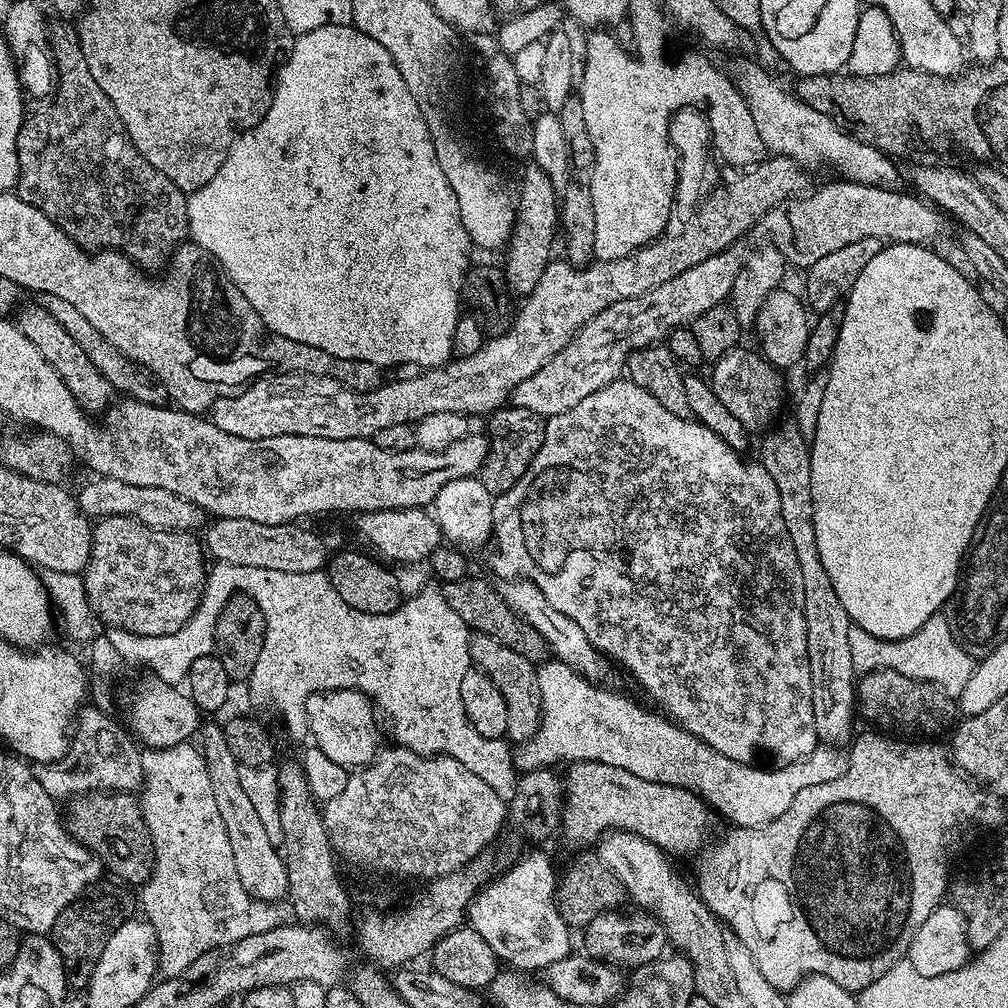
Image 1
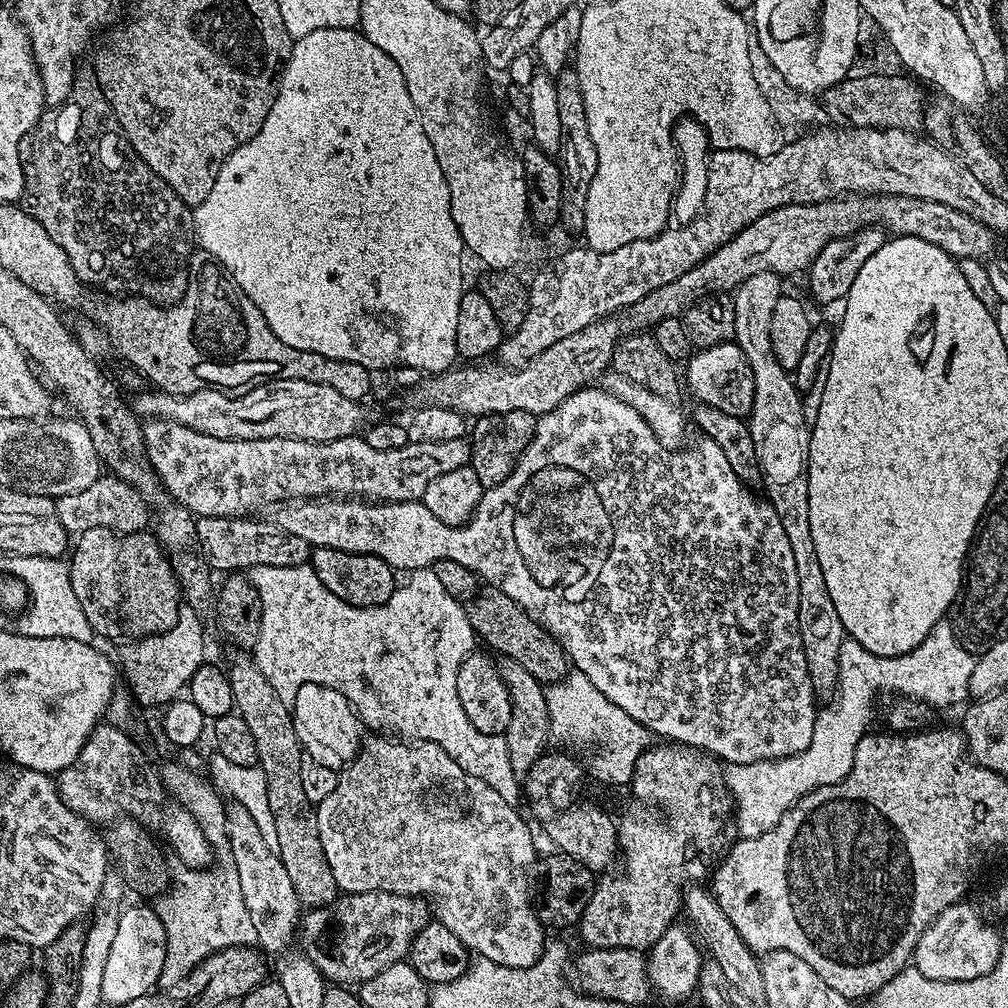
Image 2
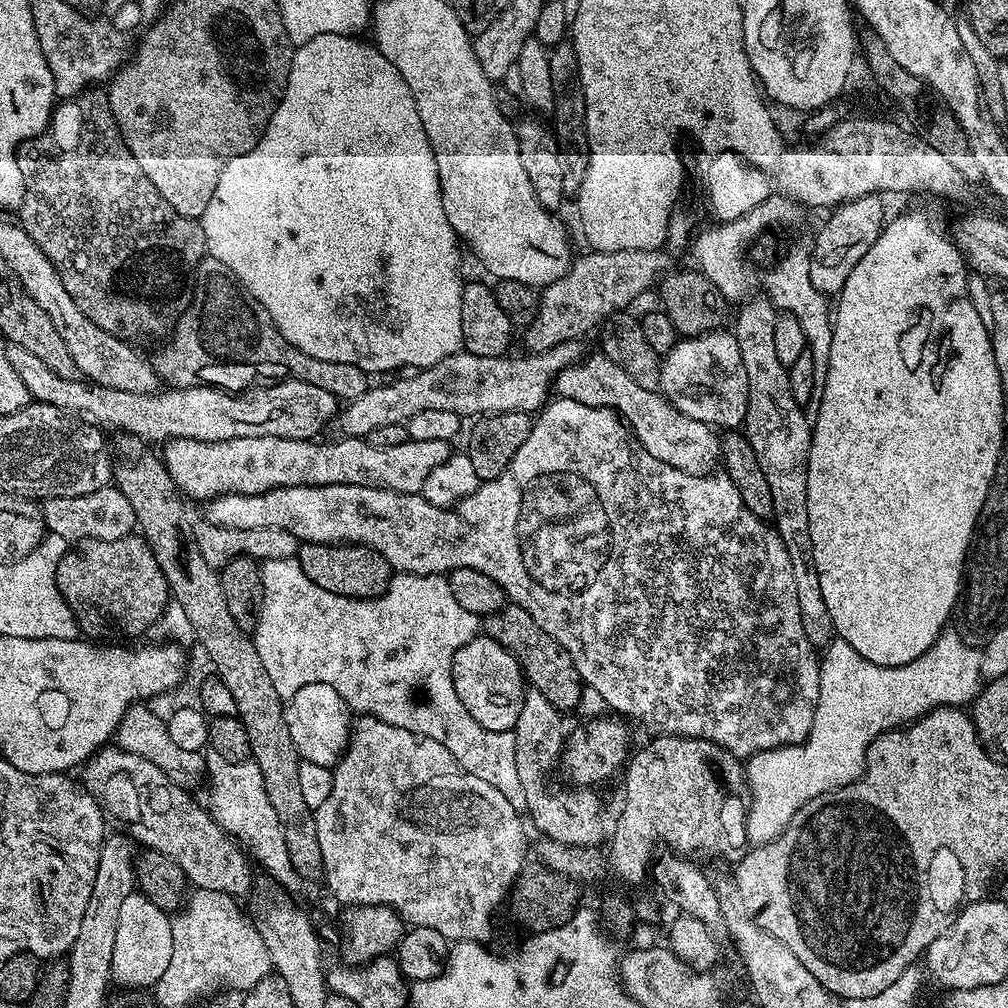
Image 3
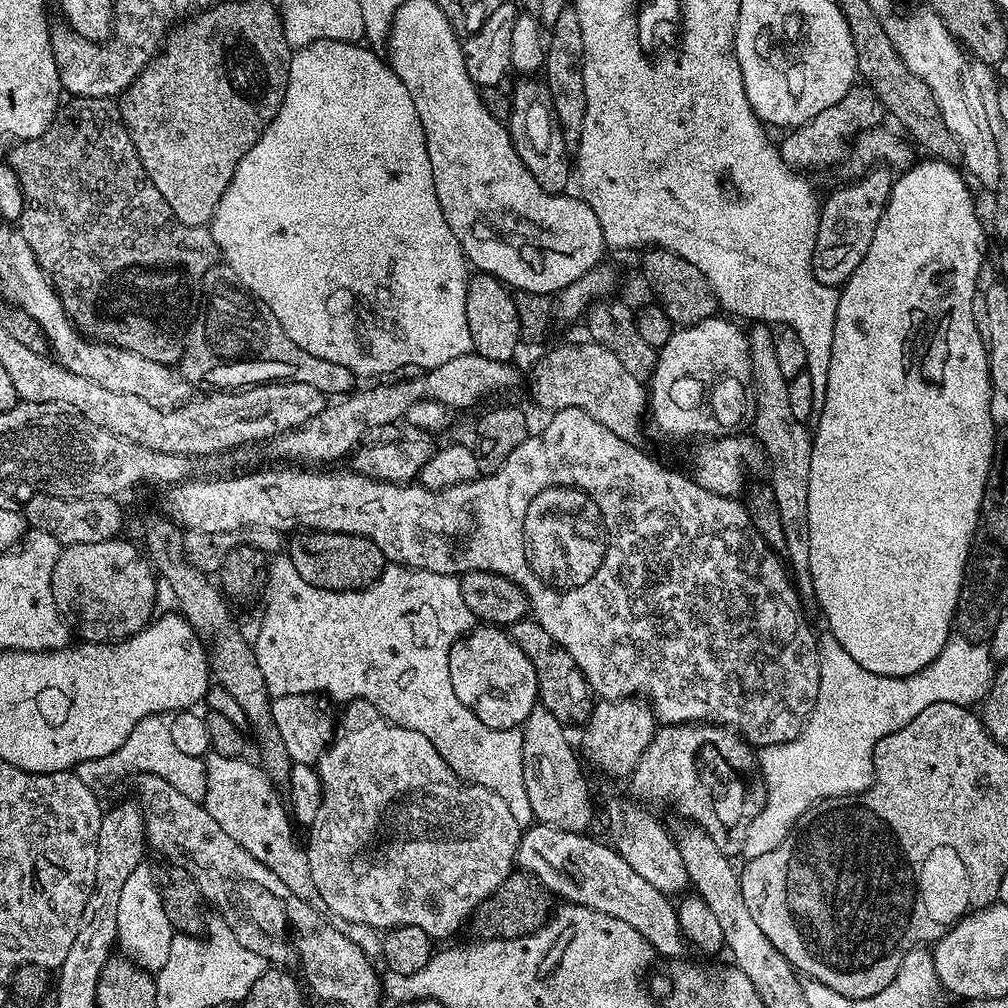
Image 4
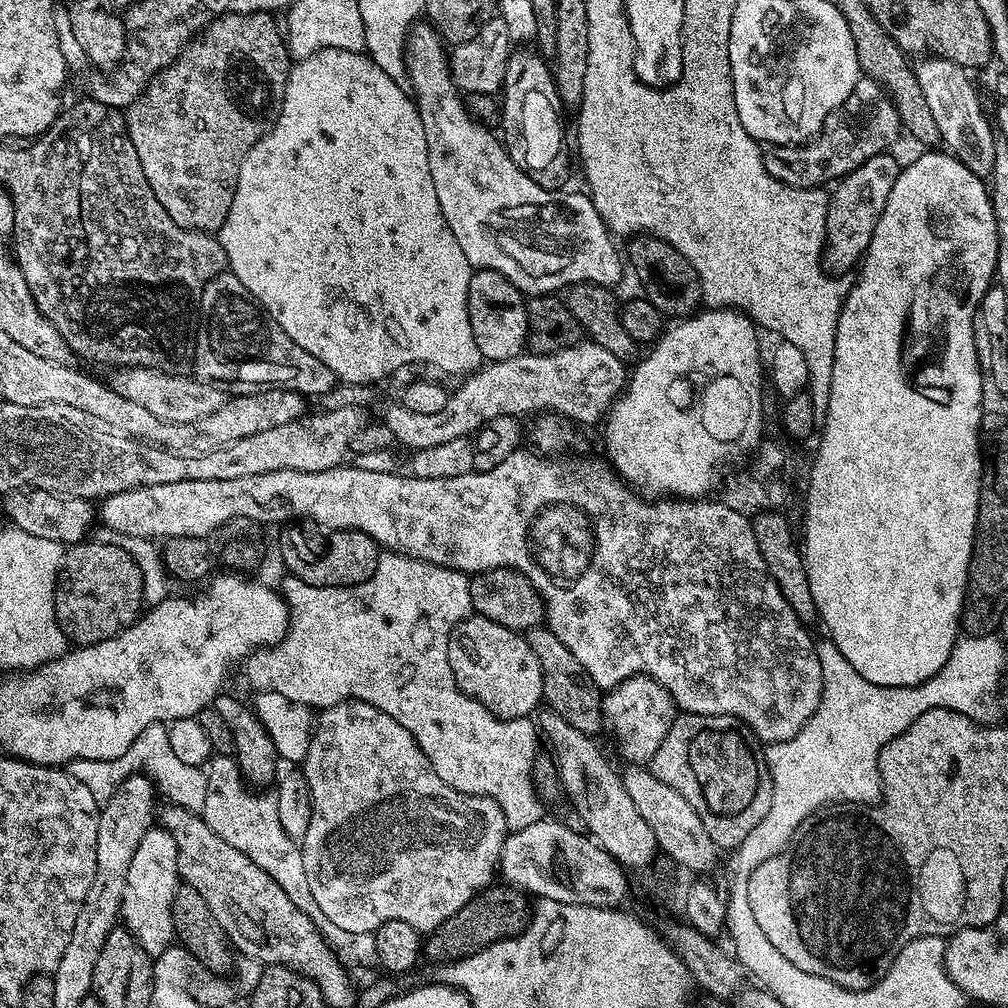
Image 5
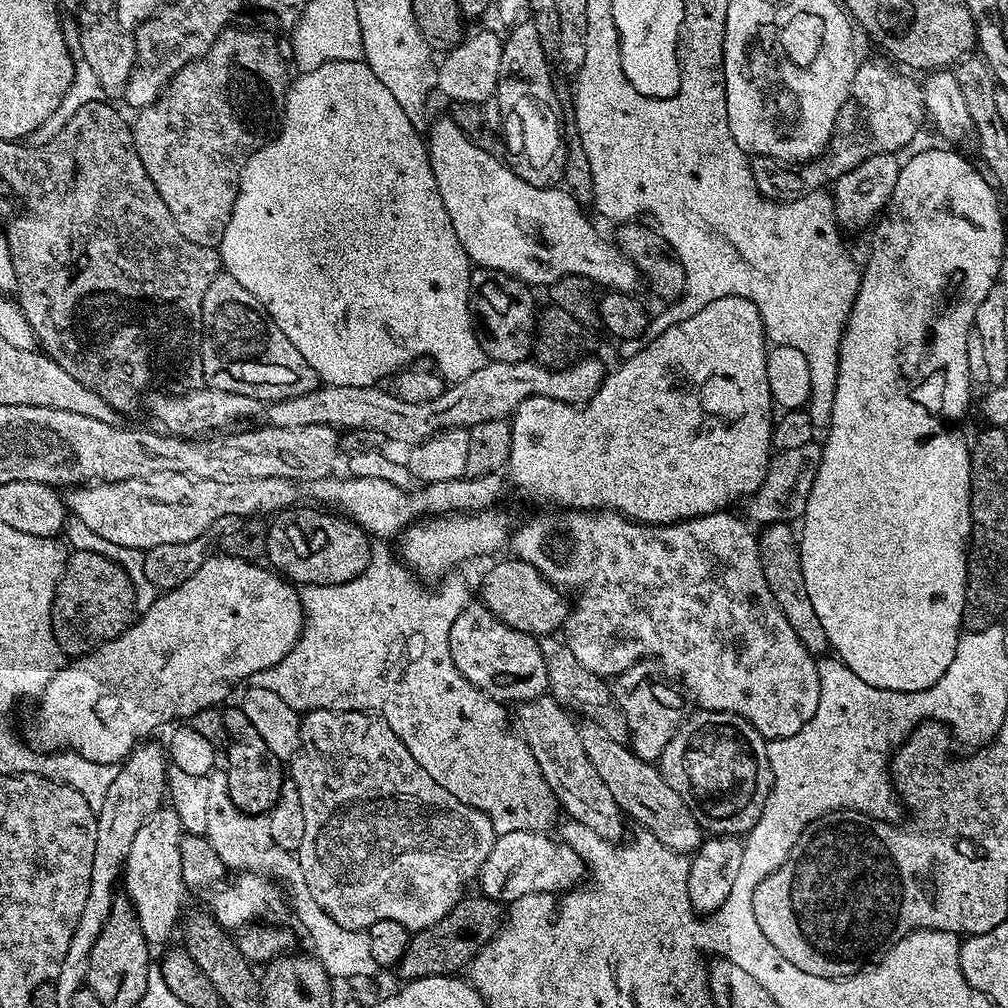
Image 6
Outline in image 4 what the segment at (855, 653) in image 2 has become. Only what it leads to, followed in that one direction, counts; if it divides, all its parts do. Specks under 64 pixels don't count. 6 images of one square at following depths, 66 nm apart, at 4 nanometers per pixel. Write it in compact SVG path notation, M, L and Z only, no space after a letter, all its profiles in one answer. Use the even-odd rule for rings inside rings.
M830 634L819 637L816 645L818 650L818 670L820 685L814 710L808 716L804 728L790 742L771 744L760 748L758 759L760 772L764 775L766 785L766 802L752 823L750 837L750 852L752 856L770 854L774 846L785 843L792 834L792 828L818 800L829 800L835 796L857 796L872 785L874 779L874 746L886 734L894 734L894 730L902 730L906 722L918 718L926 706L934 706L934 702L954 702L965 706L976 706L983 701L990 689L992 680L996 677L998 667L991 647L987 643L967 640L962 635L953 635L946 642L942 654L930 662L920 672L913 676L879 676L870 674L870 670L862 670L846 650L842 650L838 638Z

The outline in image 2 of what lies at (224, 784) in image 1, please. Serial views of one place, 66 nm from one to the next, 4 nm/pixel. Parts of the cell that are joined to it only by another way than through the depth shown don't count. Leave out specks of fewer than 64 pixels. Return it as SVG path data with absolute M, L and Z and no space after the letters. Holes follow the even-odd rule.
M232 802L225 807L224 813L228 823L227 855L238 874L238 886L242 886L242 902L246 902L246 910L250 910L250 922L254 922L259 947L265 953L280 952L291 942L295 932L297 935L302 920L302 905L298 894L294 894L290 874L286 874L286 866L282 866L276 849L266 846L254 818L250 818L250 810Z

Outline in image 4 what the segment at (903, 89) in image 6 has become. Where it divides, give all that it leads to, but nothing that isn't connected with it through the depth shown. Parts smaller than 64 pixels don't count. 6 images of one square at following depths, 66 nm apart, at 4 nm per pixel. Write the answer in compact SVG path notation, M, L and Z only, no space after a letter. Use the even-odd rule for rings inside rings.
M854 86L842 98L842 102L834 102L822 114L818 114L813 120L808 120L793 128L787 133L784 141L779 141L780 158L784 165L793 170L805 170L804 168L832 168L840 159L849 155L850 149L858 135L864 131L870 131L885 119L886 113L880 99L872 93L867 86Z

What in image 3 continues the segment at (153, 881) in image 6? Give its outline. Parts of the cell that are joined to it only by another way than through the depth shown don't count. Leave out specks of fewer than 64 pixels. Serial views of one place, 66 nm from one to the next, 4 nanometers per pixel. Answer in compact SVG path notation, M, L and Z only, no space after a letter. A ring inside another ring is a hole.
M139 891L128 893L122 902L122 910L118 910L118 938L114 938L114 954L112 955L112 980L120 983L128 990L148 990L162 978L166 966L170 966L170 958L174 954L174 938L172 937L172 922L169 913L164 912L150 898Z

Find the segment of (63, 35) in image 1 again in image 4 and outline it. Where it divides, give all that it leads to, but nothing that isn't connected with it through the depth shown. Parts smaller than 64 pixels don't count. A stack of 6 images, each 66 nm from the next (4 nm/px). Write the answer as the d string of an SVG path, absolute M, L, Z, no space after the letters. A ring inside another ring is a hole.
M82 96L69 99L67 104L68 116L61 115L38 138L19 141L15 145L16 149L6 157L6 163L14 170L24 195L24 209L18 221L22 238L30 242L30 250L34 250L34 258L38 258L42 270L48 275L48 280L55 288L66 314L76 325L77 332L87 336L93 342L113 344L122 350L134 350L134 354L142 354L142 358L150 358L154 362L162 362L169 366L179 365L180 359L184 357L184 341L188 326L198 304L196 292L198 296L204 276L221 259L220 247L214 242L212 233L207 227L186 226L178 222L178 218L174 218L172 208L166 206L166 198L158 194L154 182L150 182L138 158L136 147L126 130L115 99Z

